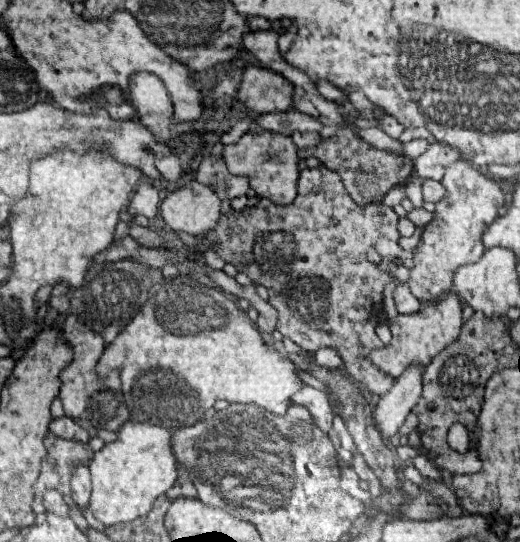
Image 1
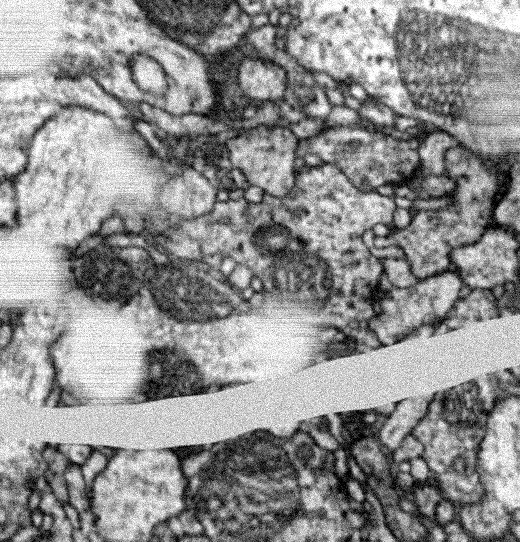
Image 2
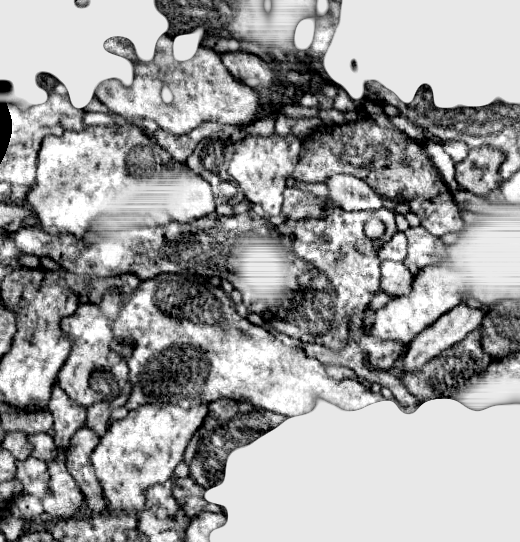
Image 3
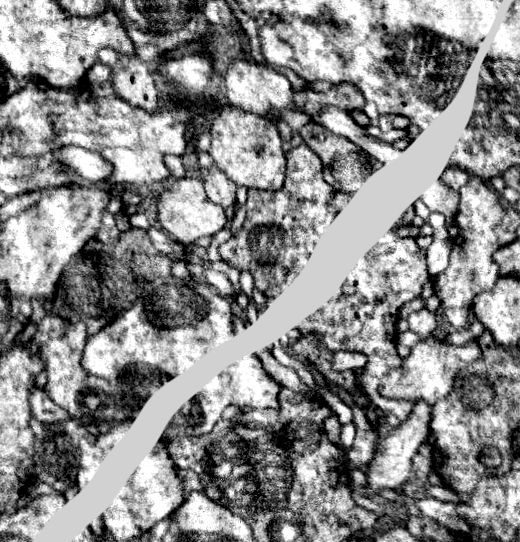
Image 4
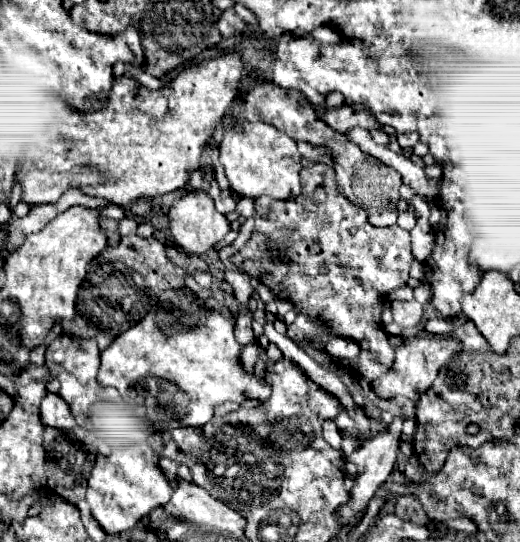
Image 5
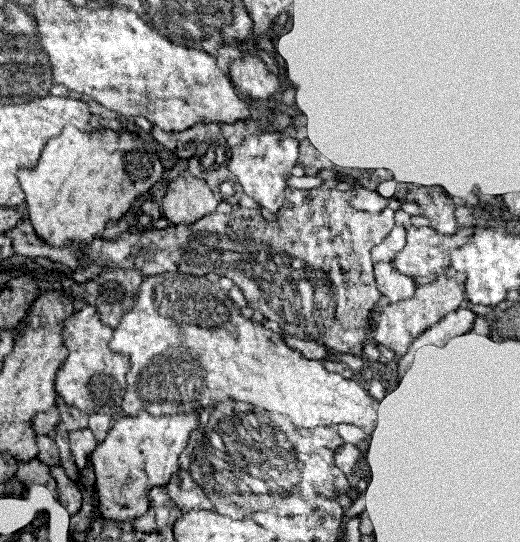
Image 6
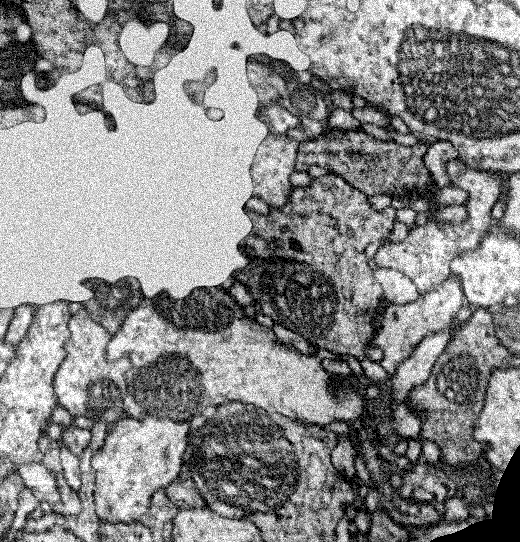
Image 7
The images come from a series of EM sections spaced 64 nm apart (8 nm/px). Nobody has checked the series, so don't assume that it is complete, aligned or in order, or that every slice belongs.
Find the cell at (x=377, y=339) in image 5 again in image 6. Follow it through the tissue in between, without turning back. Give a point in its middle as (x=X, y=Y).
(x=318, y=230)

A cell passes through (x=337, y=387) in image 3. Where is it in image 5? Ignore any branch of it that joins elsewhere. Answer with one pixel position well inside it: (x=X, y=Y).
(x=171, y=371)

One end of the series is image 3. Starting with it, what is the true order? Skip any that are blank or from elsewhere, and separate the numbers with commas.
3, 6, 7, 2, 1, 4, 5

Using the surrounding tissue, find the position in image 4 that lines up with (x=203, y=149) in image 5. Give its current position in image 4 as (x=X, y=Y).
(x=190, y=138)

